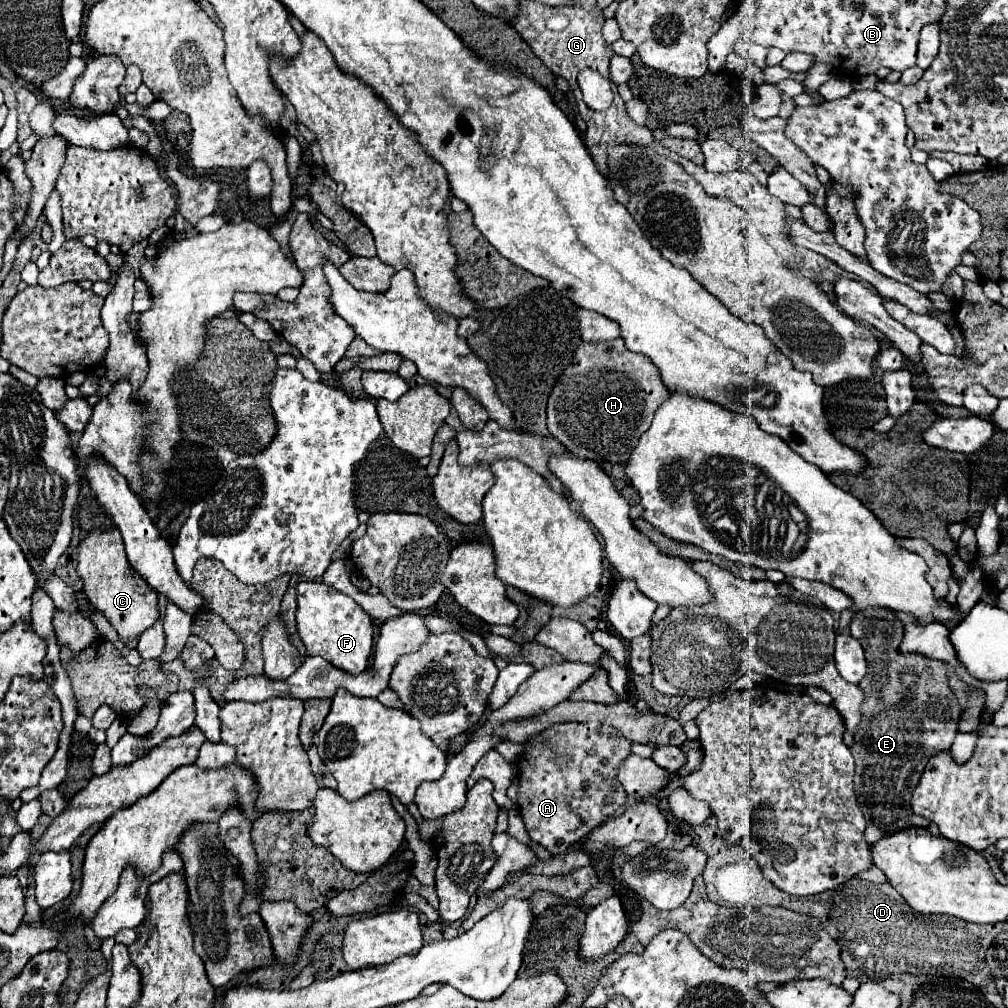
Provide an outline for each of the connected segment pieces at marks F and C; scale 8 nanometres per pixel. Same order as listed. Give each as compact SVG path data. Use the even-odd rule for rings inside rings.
M302 580L298 584L296 602L296 628L300 640L308 650L308 656L322 656L336 668L342 668L350 674L364 672L374 644L374 626L362 606L324 582L308 580Z
M116 528L110 530L92 530L88 538L84 538L78 546L78 576L84 582L84 594L94 604L96 612L104 614L104 618L116 628L120 640L128 648L136 648L144 630L154 626L160 618L158 608L158 592L130 568L130 562L124 552L122 536Z

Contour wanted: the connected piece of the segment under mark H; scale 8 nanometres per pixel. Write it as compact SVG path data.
M622 338L610 342L582 342L572 356L572 362L554 384L548 398L548 428L550 434L560 440L568 452L578 458L594 462L626 464L640 436L650 428L650 422L658 406L668 398L668 388L662 384L658 370L650 360L628 352Z

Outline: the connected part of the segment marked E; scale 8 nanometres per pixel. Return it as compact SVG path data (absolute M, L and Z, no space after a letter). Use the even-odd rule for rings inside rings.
M868 608L858 612L850 622L850 634L862 644L868 660L868 672L858 682L866 700L860 706L862 718L854 732L854 746L850 748L856 762L854 792L866 818L868 844L902 828L926 828L930 824L926 818L914 816L910 798L928 760L952 746L960 720L960 704L948 688L946 664L900 652L902 624L888 620L894 624L884 628L884 618L892 618L892 612Z

